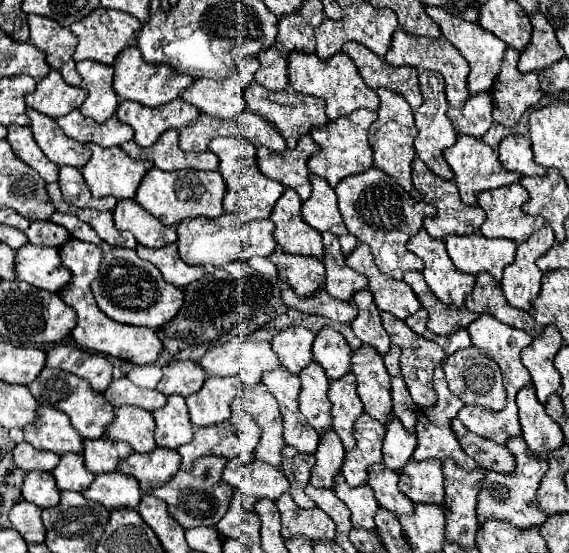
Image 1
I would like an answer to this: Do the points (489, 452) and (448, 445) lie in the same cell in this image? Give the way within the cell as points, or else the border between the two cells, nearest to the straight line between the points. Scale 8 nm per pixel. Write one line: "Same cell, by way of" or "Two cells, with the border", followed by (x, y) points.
Two cells, with the border (457, 418), (451, 423), (452, 431), (455, 432), (463, 451), (473, 461), (476, 461), (479, 467)

